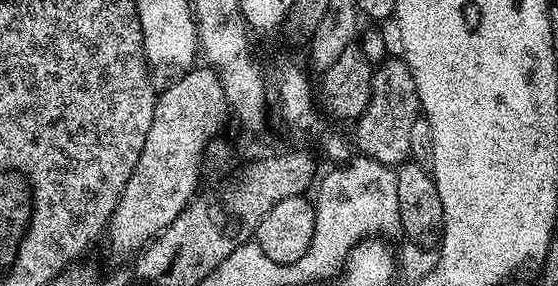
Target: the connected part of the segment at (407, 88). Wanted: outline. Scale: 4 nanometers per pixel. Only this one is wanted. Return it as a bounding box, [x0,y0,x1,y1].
[355,57,421,169]

